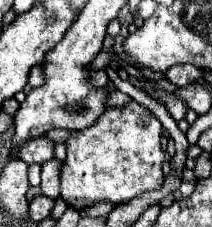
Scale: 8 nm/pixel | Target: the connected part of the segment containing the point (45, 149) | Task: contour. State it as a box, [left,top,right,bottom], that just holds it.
[18,136,54,164]

